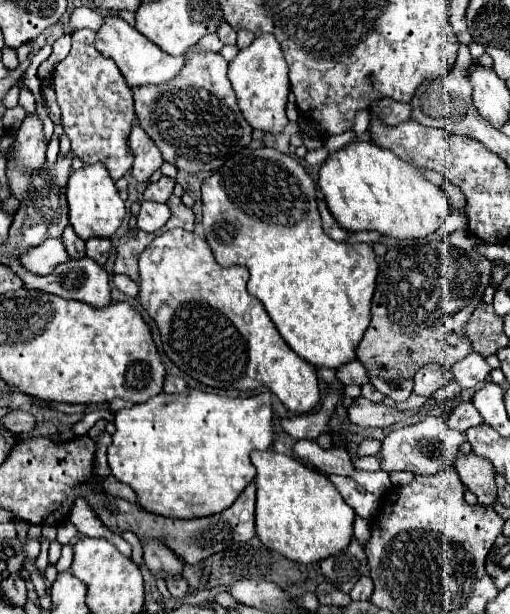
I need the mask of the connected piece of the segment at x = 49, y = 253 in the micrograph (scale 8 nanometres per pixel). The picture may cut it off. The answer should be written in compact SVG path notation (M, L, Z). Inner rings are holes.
M51 238L39 246L33 246L31 250L25 250L21 256L21 264L27 272L47 276L55 266L67 262L67 252L63 250L63 244L59 238Z

